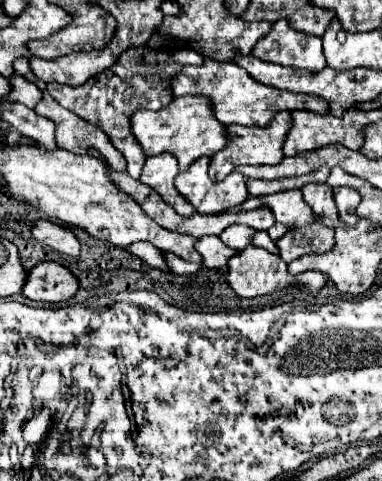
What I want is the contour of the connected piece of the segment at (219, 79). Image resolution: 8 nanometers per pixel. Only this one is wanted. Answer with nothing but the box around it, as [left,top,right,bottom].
[170,57,328,127]

